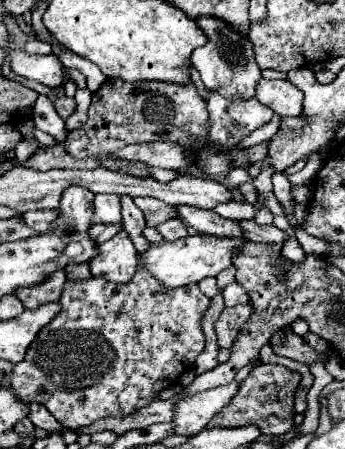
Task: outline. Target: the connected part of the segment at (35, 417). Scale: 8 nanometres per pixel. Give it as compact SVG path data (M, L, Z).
M29 404L29 420L37 426L37 428L43 428L43 430L59 430L63 428L55 418L53 414L43 408L41 404Z

